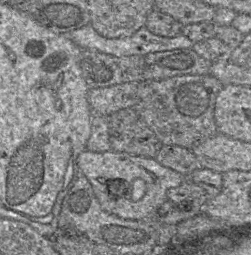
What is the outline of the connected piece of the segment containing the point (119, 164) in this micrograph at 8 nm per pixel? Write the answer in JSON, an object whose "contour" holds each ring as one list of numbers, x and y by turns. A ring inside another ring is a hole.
{"contour":[[85,149,77,157,77,166,80,173,89,180,101,208,122,219,130,220,154,216,167,203,167,191,178,187,186,178,161,165,155,158,112,150,92,152]]}

